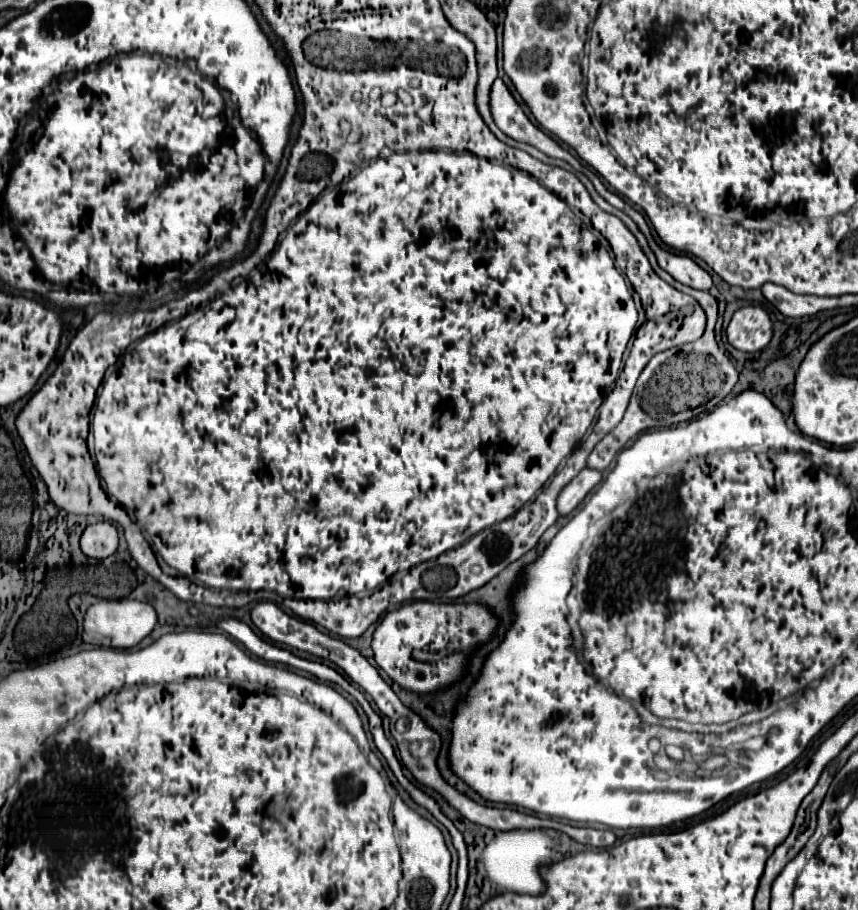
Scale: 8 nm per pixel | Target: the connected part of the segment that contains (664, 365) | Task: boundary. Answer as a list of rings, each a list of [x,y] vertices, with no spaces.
[[[684,286],[682,292],[696,298],[696,302],[704,308],[708,316],[704,336],[692,344],[684,344],[684,346],[676,346],[672,350],[660,352],[646,364],[646,368],[642,370],[634,386],[634,392],[632,392],[632,398],[630,398],[630,404],[622,422],[614,430],[610,430],[590,452],[588,464],[586,464],[588,468],[606,470],[610,462],[616,458],[616,454],[626,446],[626,442],[644,430],[668,428],[668,426],[676,426],[682,422],[690,422],[698,414],[706,414],[714,410],[738,382],[738,372],[734,364],[718,348],[716,338],[714,338],[714,324],[718,318],[716,300],[710,296],[710,292],[692,290],[688,286]]]

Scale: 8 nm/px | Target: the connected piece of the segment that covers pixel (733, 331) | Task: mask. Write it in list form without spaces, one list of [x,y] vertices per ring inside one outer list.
[[[760,306],[740,308],[726,328],[726,338],[736,350],[758,352],[772,338],[772,322]]]

